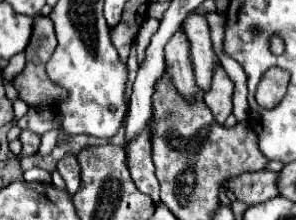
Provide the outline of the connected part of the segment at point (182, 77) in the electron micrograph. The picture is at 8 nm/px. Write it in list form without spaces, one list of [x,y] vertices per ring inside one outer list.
[[[175,34],[165,46],[165,60],[169,66],[169,74],[173,84],[179,88],[183,96],[193,96],[199,86],[193,76],[193,68],[187,56],[187,38],[183,34]]]

